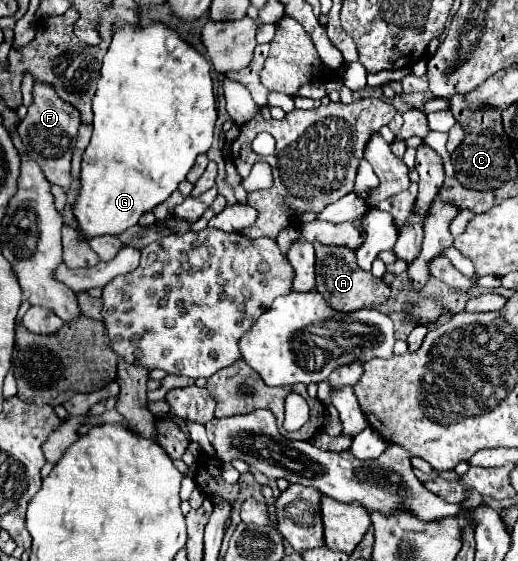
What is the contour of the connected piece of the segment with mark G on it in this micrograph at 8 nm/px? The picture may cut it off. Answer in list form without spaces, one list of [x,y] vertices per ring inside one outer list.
[[[123,22],[115,24],[115,36],[111,40],[111,46],[103,58],[103,66],[101,66],[101,78],[99,78],[99,86],[93,98],[93,136],[89,146],[83,152],[81,158],[81,172],[79,172],[79,194],[77,200],[73,202],[71,210],[73,216],[77,220],[77,230],[79,230],[79,240],[91,240],[95,236],[119,236],[121,232],[125,232],[127,228],[135,226],[139,222],[139,218],[145,212],[151,212],[157,204],[165,202],[173,190],[177,190],[179,182],[185,180],[187,172],[191,170],[191,166],[195,164],[195,158],[203,152],[209,150],[209,146],[213,144],[213,128],[217,122],[217,108],[215,108],[215,96],[213,96],[213,82],[211,82],[211,62],[201,56],[195,48],[191,48],[185,40],[181,40],[177,36],[177,32],[169,30],[163,24],[149,24],[149,26],[127,26]]]

